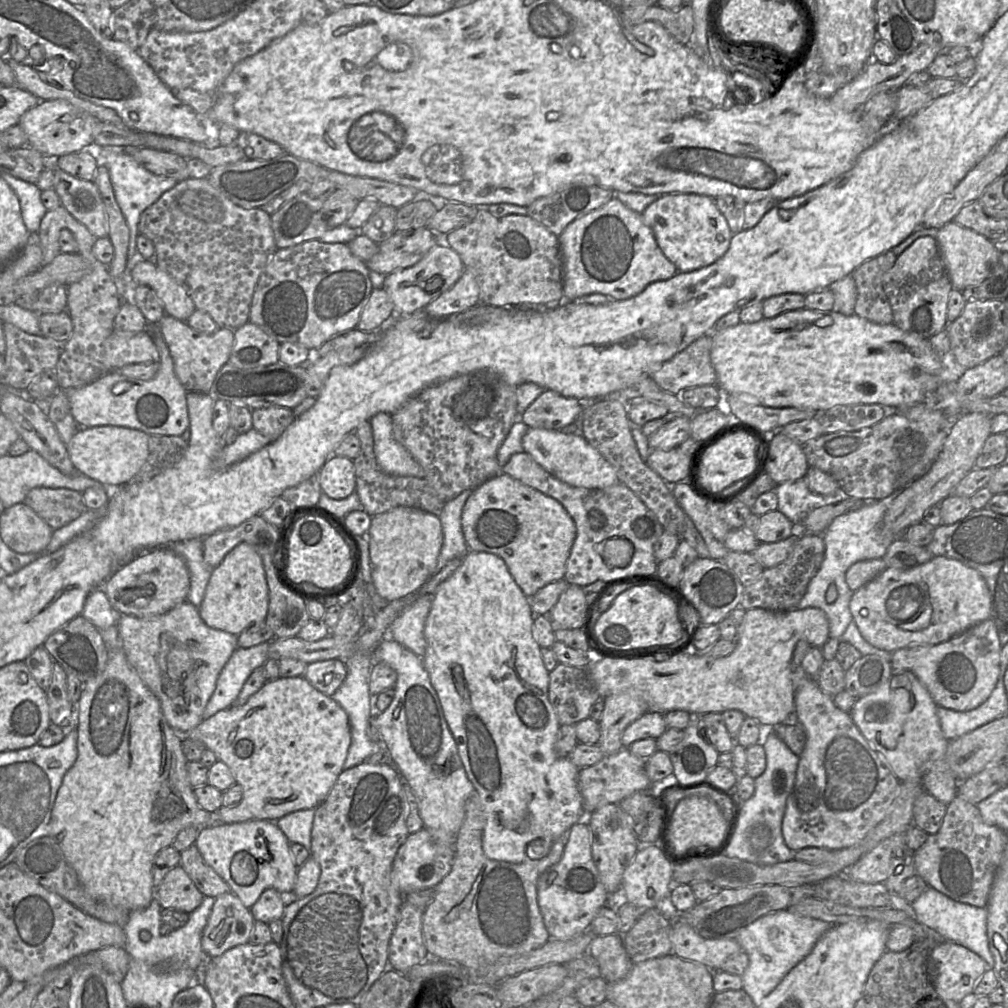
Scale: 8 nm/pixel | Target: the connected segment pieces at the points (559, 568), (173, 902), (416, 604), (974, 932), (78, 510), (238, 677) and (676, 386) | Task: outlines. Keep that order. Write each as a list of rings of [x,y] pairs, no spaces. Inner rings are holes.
[[[501,472],[474,489],[463,508],[461,524],[469,550],[502,558],[527,597],[551,582],[564,579],[576,526],[554,498]]]
[[[179,864],[165,875],[155,889],[155,898],[162,908],[174,908],[190,914],[202,903],[204,895]]]
[[[416,596],[414,602],[393,622],[389,630],[389,636],[387,636],[421,658],[424,657],[427,648],[424,629],[433,596]]]
[[[930,886],[912,903],[912,906],[921,923],[937,931],[947,941],[958,943],[978,954],[988,966],[994,966],[987,935],[986,908],[955,901]]]
[[[33,488],[27,493],[23,503],[52,530],[67,525],[86,510],[82,494],[67,488]]]
[[[269,642],[253,647],[238,647],[221,671],[214,693],[203,712],[203,720],[234,705],[252,672],[268,660]]]
[[[712,333],[696,339],[664,362],[651,374],[651,378],[659,387],[676,395],[689,387],[717,385],[711,348]]]

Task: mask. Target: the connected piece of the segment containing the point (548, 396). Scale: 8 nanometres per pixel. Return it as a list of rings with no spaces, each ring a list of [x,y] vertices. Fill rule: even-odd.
[[[545,389],[521,413],[520,420],[529,428],[561,430],[578,419],[585,403],[577,398],[563,396],[556,391]]]

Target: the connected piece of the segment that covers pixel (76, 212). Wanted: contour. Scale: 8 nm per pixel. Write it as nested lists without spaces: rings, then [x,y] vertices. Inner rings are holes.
[[[56,168],[53,189],[67,212],[96,239],[108,237],[104,205],[93,181],[80,180]]]

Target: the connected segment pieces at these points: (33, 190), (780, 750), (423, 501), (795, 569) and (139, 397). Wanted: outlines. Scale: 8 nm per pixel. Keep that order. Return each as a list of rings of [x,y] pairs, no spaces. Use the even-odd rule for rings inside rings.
[[[1,173],[1,176],[18,198],[26,229],[29,233],[38,232],[40,222],[47,212],[40,199],[42,191],[35,184],[17,179],[7,173]]]
[[[771,728],[765,729],[759,743],[765,750],[766,768],[754,779],[755,792],[752,797],[739,805],[739,818],[725,855],[759,865],[773,865],[794,859],[795,852],[786,845],[782,835],[782,820],[787,797],[795,782],[799,756],[793,753]]]
[[[369,421],[362,422],[354,431],[360,440],[360,452],[353,460],[356,476],[356,492],[363,511],[370,516],[387,512],[393,508],[404,506],[421,509],[439,516],[446,504],[431,488],[425,478],[414,476],[395,476],[384,472],[377,463],[374,452],[374,439]]]
[[[803,533],[792,552],[780,564],[764,569],[753,582],[744,583],[740,606],[745,610],[763,608],[771,611],[795,609],[806,593],[811,579],[818,572],[825,555],[822,535]]]
[[[149,325],[146,330],[151,334],[160,355],[159,370],[152,379],[137,380],[110,371],[86,386],[62,389],[68,397],[72,416],[78,426],[125,427],[150,436],[181,436],[189,428],[188,391],[175,374],[173,359],[157,325]]]

